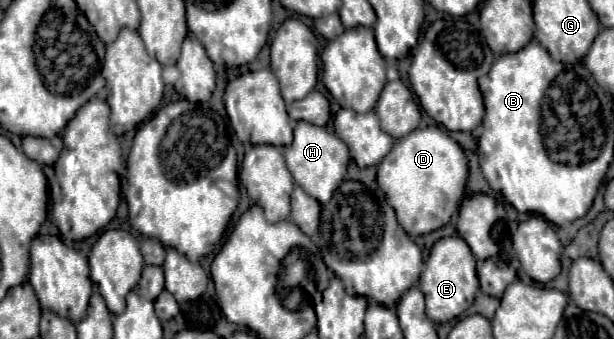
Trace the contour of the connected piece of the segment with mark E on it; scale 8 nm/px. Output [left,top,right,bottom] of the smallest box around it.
[420,237,478,323]

